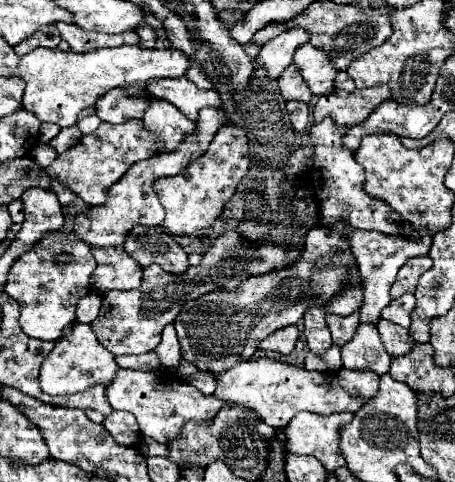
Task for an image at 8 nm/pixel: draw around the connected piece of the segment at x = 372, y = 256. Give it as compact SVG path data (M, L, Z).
M340 223L334 227L338 233L342 233L354 251L354 257L358 261L362 279L364 279L364 305L360 309L360 323L376 323L380 321L380 311L390 303L390 287L396 279L398 269L416 255L428 255L428 249L432 245L432 237L428 233L414 233L416 237L392 237L378 231L360 231L360 229L344 229Z

